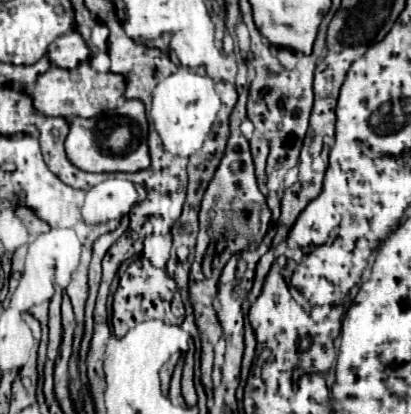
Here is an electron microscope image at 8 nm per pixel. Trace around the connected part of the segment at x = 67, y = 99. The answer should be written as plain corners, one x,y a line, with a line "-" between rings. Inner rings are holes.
88,62
80,64
74,70
62,70
62,68
50,68
48,72
44,72
42,76
38,76
34,90
32,90
32,106
36,114
42,116
62,116
66,120
70,118
94,118
102,112
114,110
122,96
124,96
124,88
126,88
126,80
120,74
100,74
96,70
90,68

